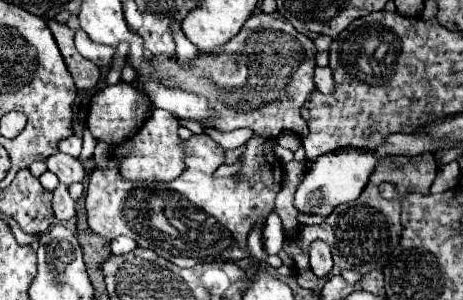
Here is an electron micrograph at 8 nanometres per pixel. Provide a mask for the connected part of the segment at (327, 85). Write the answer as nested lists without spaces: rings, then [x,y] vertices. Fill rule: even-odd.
[[[315,68],[315,86],[319,92],[329,94],[335,90],[335,82],[333,82],[333,70],[327,68]]]

